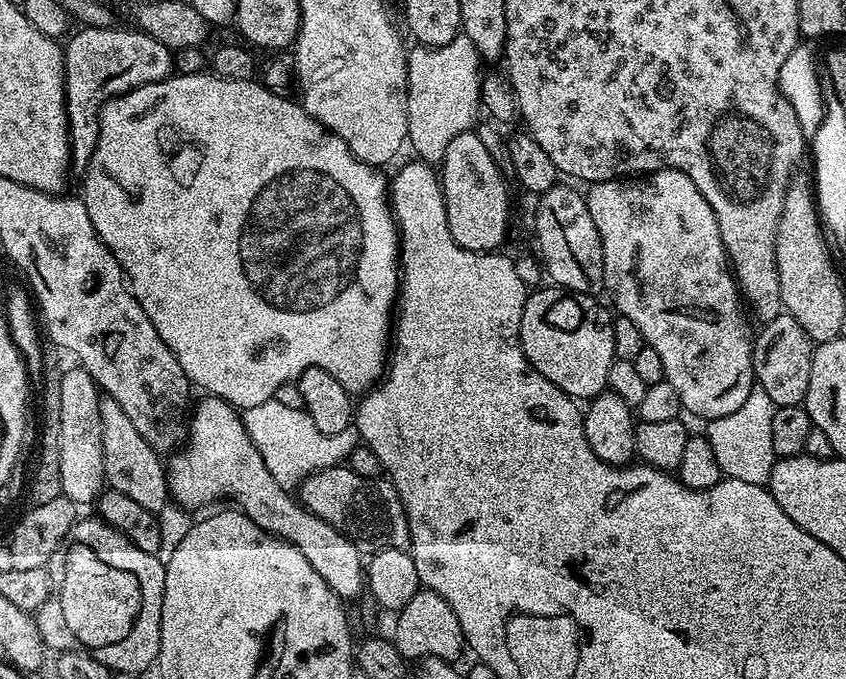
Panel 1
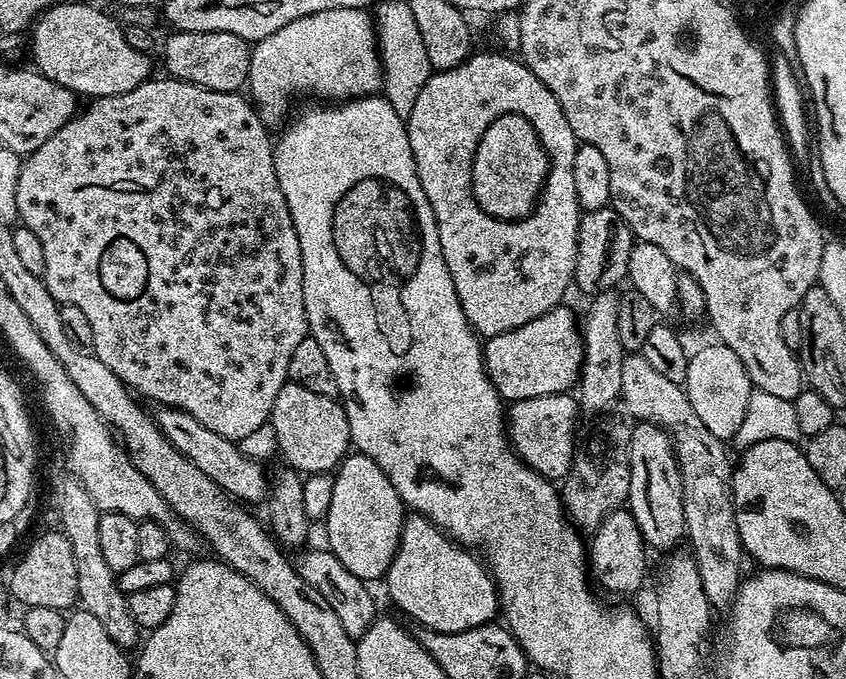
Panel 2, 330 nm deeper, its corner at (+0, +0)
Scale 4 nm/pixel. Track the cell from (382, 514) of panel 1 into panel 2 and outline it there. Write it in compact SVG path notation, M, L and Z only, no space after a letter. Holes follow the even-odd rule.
M161 407L159 411L160 413L155 413L154 419L164 437L178 451L186 454L198 466L198 470L202 470L202 474L206 474L206 478L213 480L229 497L248 506L253 506L252 504L258 503L259 500L261 503L267 497L270 476L267 471L264 473L265 465L261 461L251 460L244 453L243 447L238 446L237 441L222 438L222 434L214 434L214 430L206 430L206 426L198 422L198 418L177 408Z

